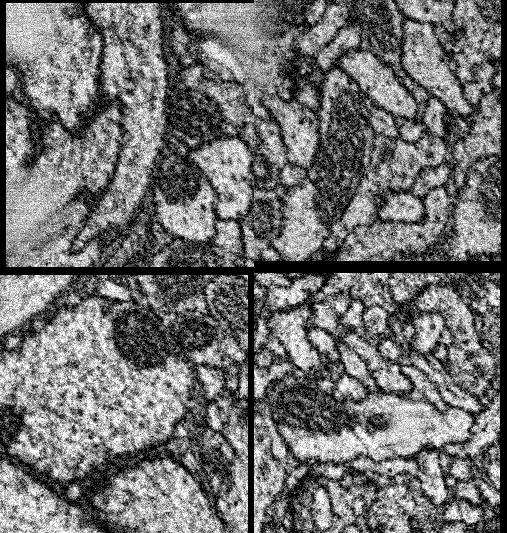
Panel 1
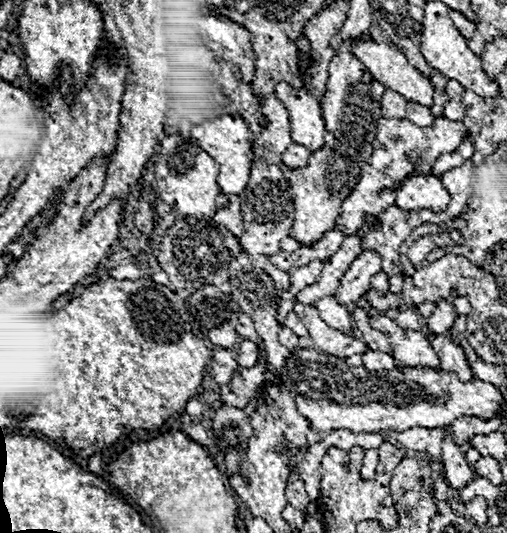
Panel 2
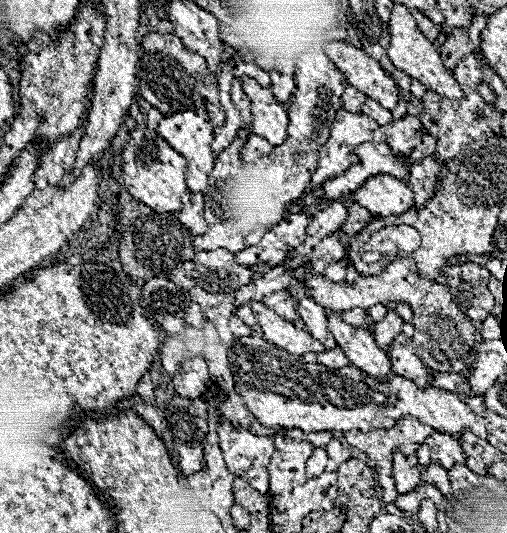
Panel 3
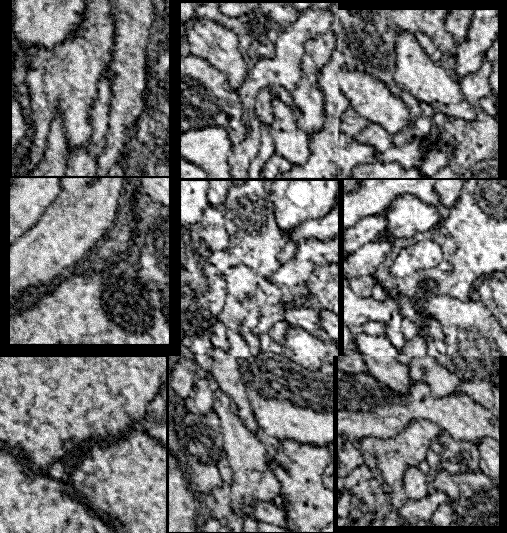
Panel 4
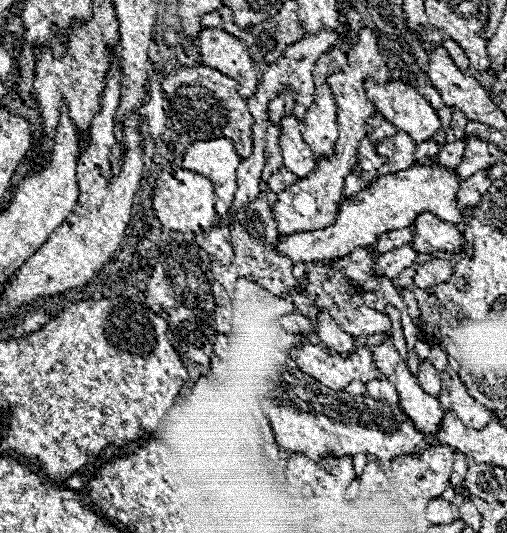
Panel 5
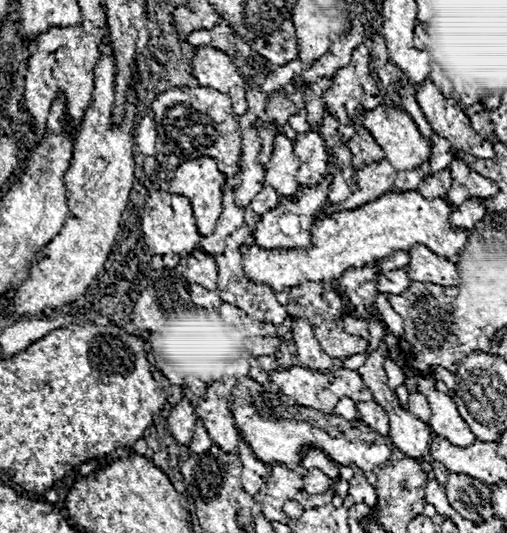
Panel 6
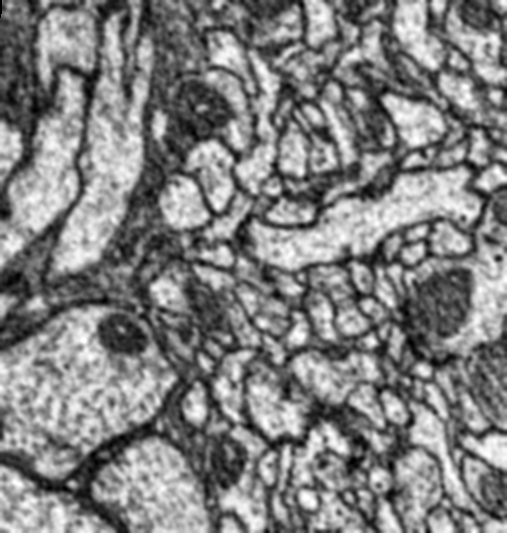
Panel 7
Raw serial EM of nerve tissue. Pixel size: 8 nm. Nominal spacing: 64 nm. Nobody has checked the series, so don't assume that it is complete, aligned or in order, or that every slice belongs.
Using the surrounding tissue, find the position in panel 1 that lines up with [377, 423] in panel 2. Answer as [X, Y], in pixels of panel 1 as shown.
[352, 457]

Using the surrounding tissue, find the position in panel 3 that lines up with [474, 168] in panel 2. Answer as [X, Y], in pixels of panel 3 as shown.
[434, 169]

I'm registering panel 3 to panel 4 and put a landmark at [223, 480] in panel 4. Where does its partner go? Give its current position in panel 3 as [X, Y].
[211, 470]

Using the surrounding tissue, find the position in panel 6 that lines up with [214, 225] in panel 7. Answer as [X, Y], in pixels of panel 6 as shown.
[199, 247]

